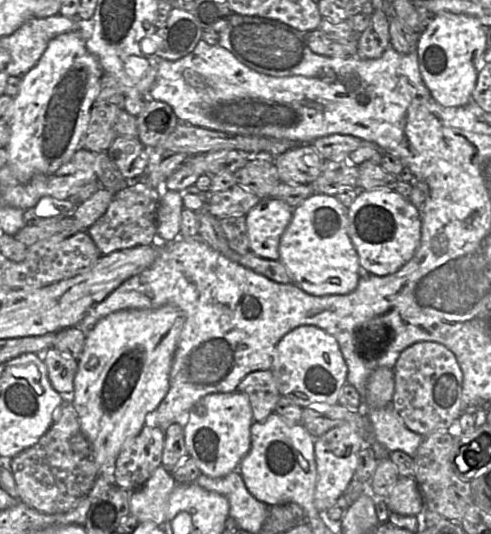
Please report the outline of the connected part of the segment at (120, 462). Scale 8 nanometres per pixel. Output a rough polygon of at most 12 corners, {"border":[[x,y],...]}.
{"border":[[145,424],[121,448],[115,483],[132,492],[162,465],[164,431]]}

